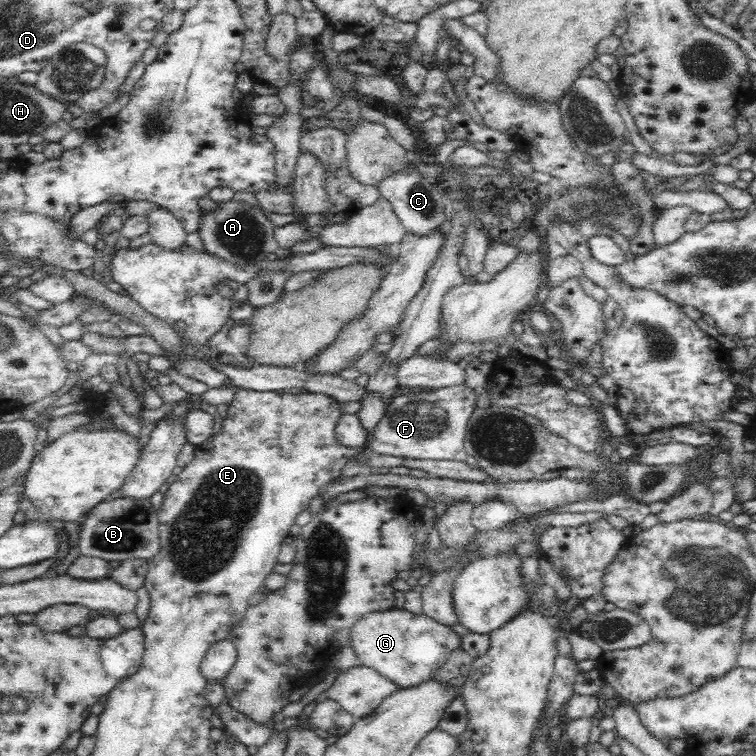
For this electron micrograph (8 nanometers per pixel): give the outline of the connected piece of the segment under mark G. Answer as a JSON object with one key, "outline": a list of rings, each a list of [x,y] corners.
{"outline":[[[406,609],[372,611],[359,618],[351,629],[350,647],[354,650],[358,664],[377,670],[384,678],[395,682],[400,688],[410,688],[432,679],[446,662],[448,654],[459,649],[461,637],[450,626],[436,622],[423,613],[415,614]]]}

